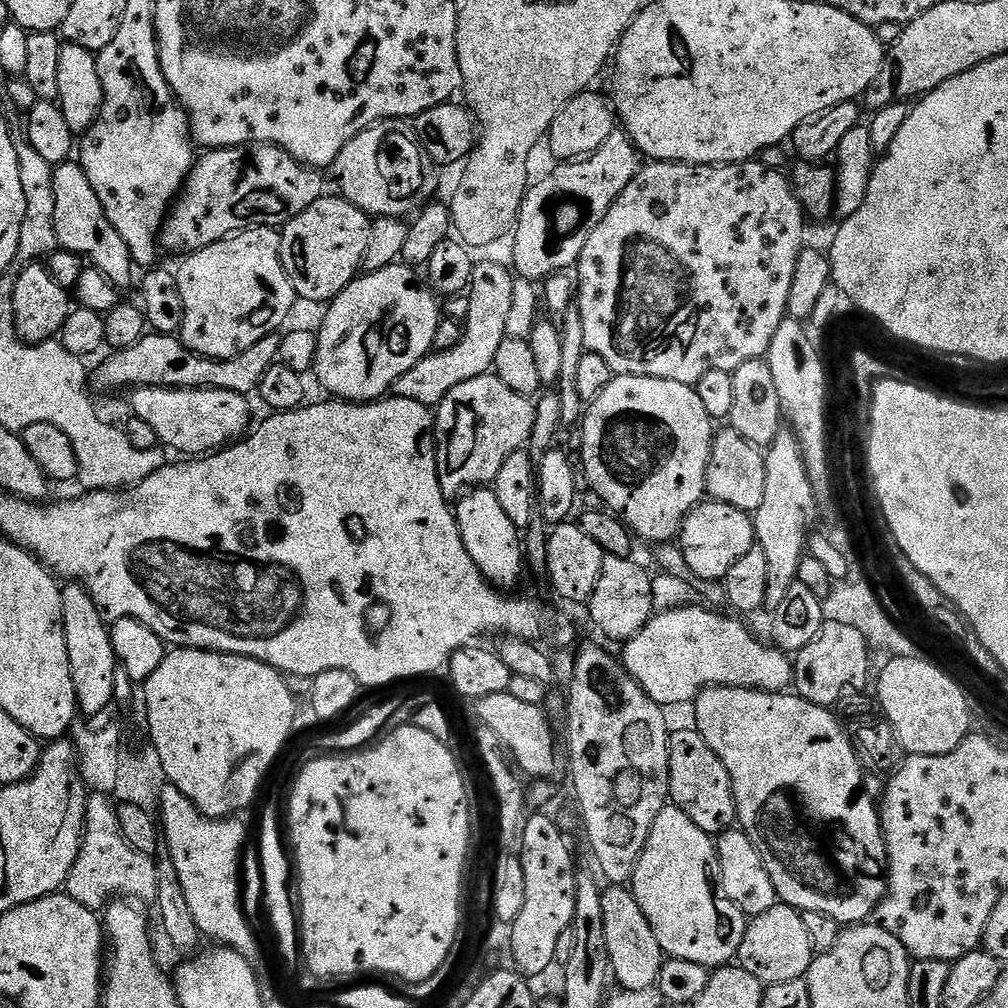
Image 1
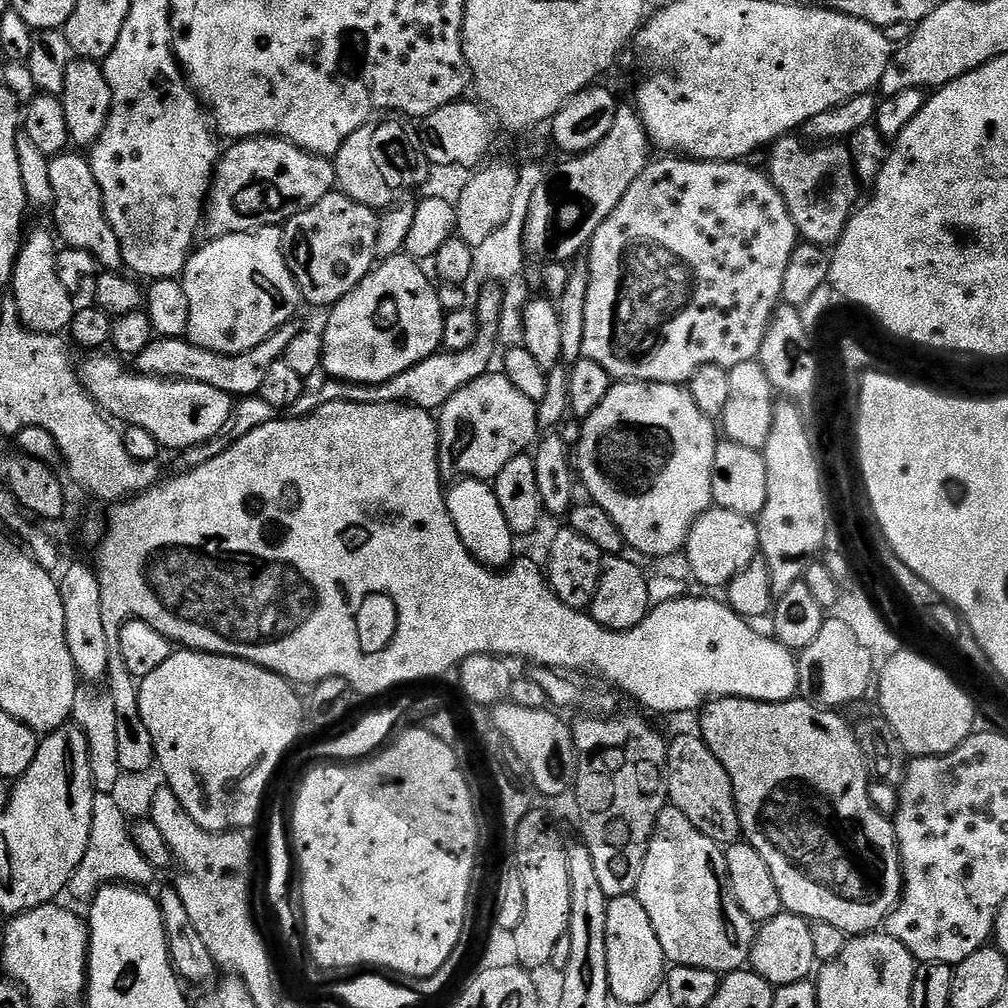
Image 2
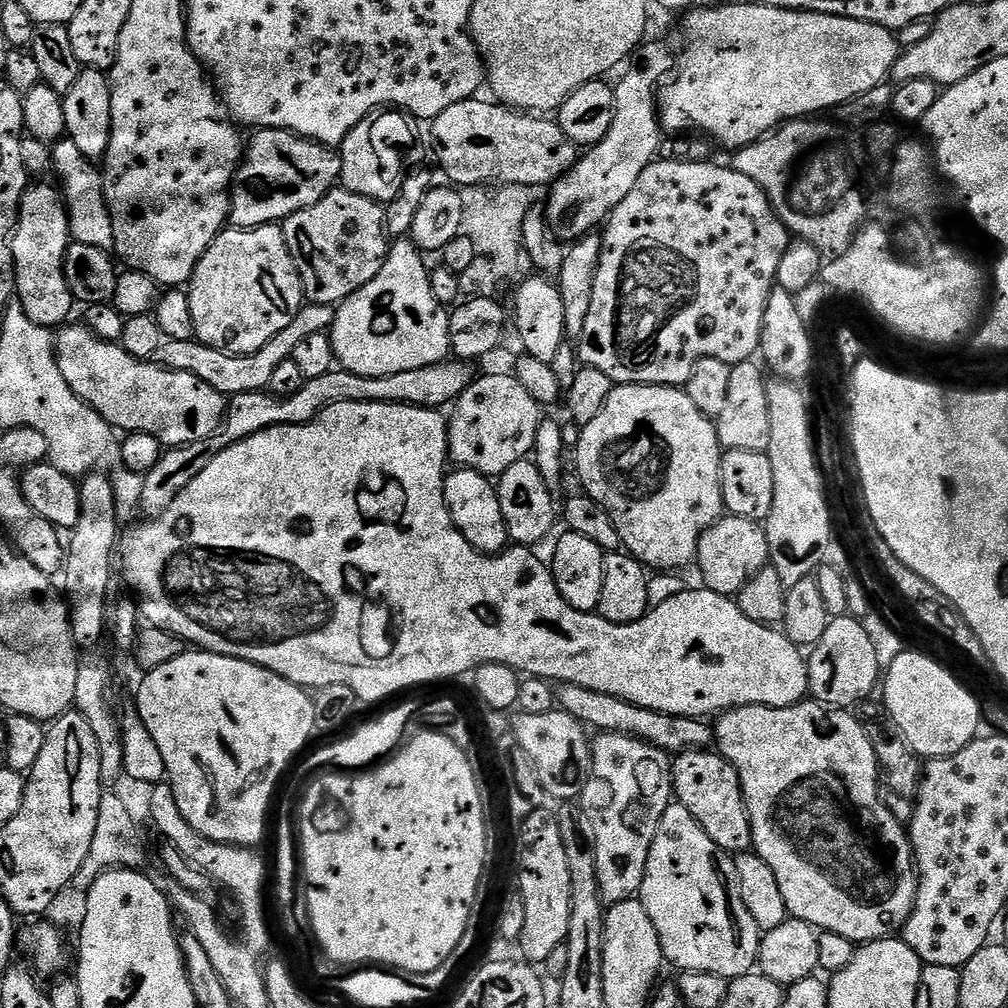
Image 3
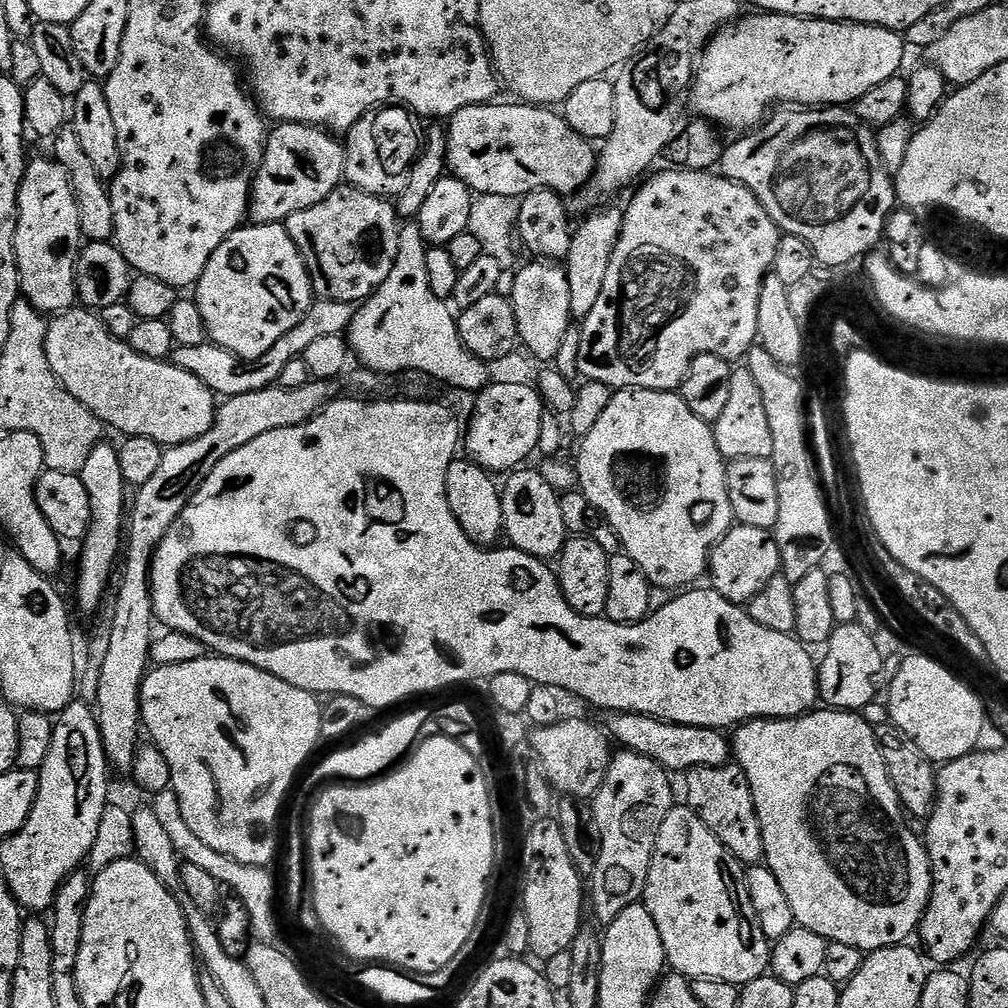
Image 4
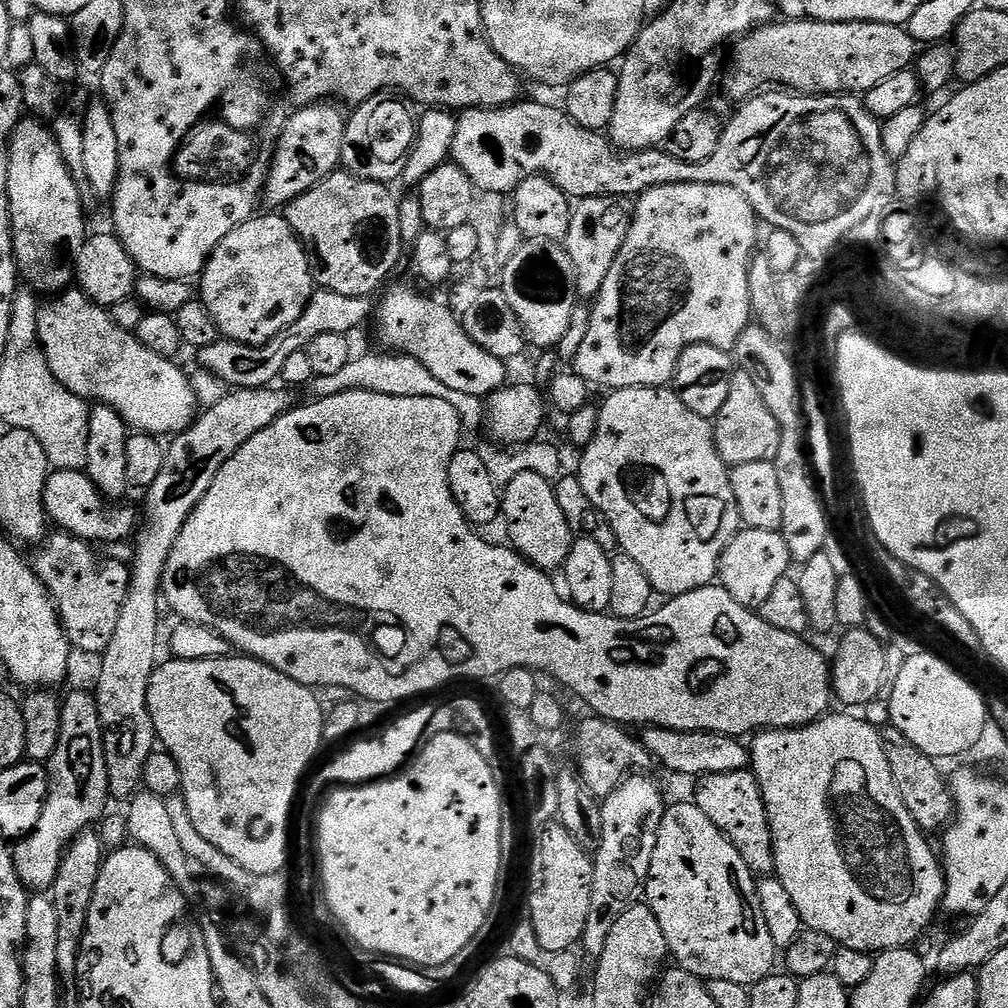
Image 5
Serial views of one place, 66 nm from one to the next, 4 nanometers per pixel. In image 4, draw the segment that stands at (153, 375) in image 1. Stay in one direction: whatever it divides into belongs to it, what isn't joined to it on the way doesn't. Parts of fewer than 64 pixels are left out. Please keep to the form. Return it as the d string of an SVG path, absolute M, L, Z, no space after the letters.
M317 299L310 306L306 318L302 318L302 322L298 322L298 326L290 330L290 334L282 334L282 338L278 338L278 342L274 342L274 346L270 346L270 350L266 350L266 354L262 354L262 358L257 360L243 360L230 354L230 350L220 348L211 342L202 346L177 347L170 360L182 370L197 376L211 392L216 393L217 397L227 398L238 394L250 394L254 390L273 387L279 381L282 369L290 362L301 359L304 351L317 338L327 338L329 334L344 336L352 325L353 311L353 305L346 302Z

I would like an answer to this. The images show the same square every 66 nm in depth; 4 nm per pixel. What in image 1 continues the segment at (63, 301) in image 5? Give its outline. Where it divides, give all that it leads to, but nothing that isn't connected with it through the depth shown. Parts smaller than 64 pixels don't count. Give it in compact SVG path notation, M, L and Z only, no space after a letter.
M137 388L131 396L131 415L151 426L157 441L165 449L185 452L183 455L188 458L219 452L239 441L250 428L249 397L242 392L205 388Z

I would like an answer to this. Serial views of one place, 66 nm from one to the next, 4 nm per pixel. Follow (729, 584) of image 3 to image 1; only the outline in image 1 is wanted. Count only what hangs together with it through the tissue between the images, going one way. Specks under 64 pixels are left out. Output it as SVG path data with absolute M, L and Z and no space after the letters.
M709 499L688 511L680 527L678 547L684 553L686 566L702 580L723 581L730 566L756 544L756 525L749 513Z

